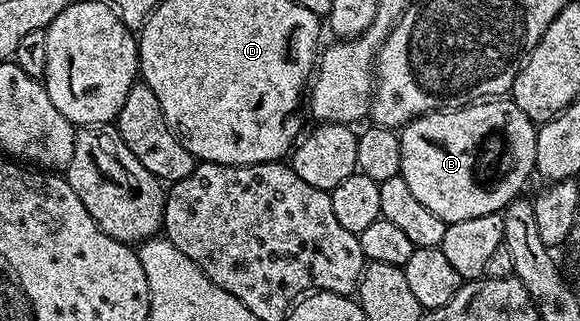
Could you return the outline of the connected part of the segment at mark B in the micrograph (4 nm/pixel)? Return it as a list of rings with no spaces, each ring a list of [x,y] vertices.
[[[503,96],[494,100],[473,102],[470,106],[463,106],[459,110],[434,110],[431,114],[423,114],[402,127],[399,134],[399,143],[401,144],[401,168],[399,172],[403,175],[405,184],[409,184],[413,196],[417,196],[417,200],[421,200],[421,204],[425,204],[425,208],[429,208],[429,212],[441,216],[441,220],[445,220],[448,224],[461,220],[473,220],[473,216],[489,216],[504,211],[507,205],[524,193],[525,190],[523,189],[526,188],[527,181],[533,178],[535,174],[535,157],[537,156],[536,123],[532,122],[529,116],[525,116],[525,112],[521,112],[521,108],[517,108],[514,100],[508,100]]]

